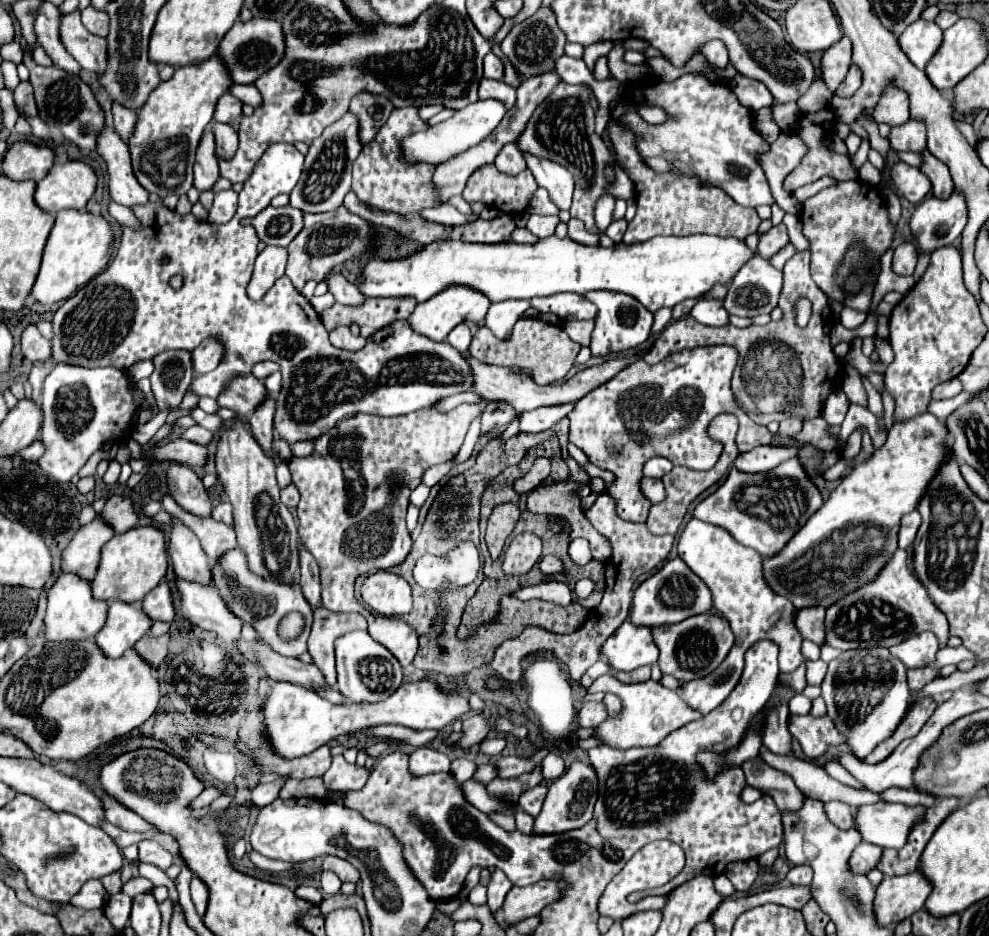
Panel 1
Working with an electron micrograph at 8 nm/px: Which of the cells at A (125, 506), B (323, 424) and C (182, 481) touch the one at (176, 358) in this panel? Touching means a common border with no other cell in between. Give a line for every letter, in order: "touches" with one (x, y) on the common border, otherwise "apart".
A: apart
B: touches (171, 350)
C: apart

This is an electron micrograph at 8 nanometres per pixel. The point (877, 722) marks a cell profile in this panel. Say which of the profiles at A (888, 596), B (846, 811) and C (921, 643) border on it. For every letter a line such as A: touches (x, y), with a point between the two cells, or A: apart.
A: touches (866, 648)
B: apart
C: touches (898, 658)

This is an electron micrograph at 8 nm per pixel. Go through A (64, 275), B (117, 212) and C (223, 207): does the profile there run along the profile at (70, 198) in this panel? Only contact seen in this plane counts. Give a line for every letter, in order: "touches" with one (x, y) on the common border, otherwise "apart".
A: touches (72, 209)
B: apart
C: apart

